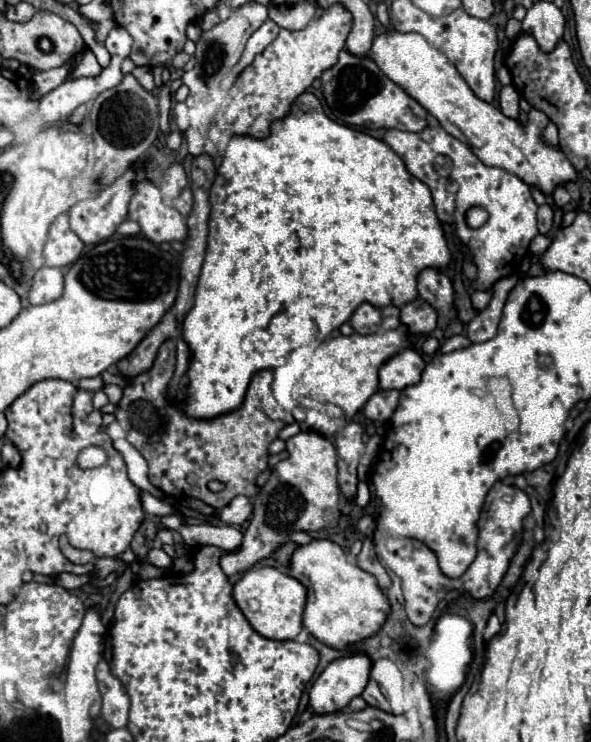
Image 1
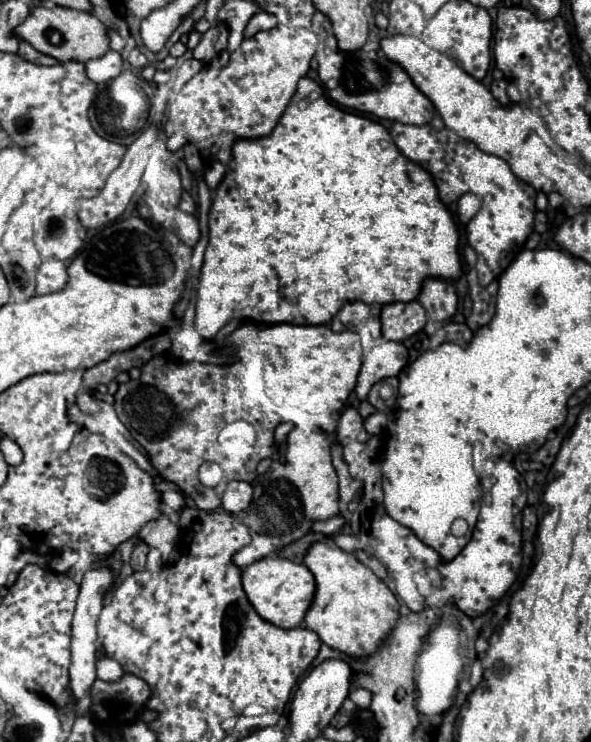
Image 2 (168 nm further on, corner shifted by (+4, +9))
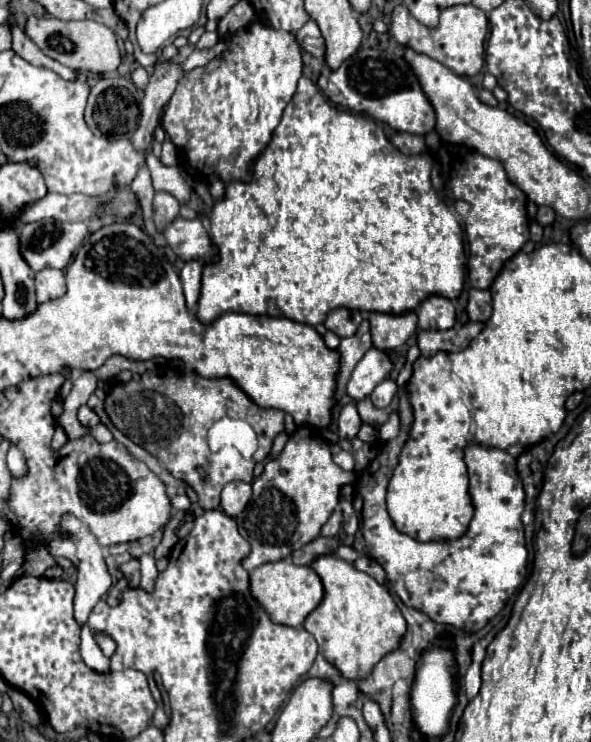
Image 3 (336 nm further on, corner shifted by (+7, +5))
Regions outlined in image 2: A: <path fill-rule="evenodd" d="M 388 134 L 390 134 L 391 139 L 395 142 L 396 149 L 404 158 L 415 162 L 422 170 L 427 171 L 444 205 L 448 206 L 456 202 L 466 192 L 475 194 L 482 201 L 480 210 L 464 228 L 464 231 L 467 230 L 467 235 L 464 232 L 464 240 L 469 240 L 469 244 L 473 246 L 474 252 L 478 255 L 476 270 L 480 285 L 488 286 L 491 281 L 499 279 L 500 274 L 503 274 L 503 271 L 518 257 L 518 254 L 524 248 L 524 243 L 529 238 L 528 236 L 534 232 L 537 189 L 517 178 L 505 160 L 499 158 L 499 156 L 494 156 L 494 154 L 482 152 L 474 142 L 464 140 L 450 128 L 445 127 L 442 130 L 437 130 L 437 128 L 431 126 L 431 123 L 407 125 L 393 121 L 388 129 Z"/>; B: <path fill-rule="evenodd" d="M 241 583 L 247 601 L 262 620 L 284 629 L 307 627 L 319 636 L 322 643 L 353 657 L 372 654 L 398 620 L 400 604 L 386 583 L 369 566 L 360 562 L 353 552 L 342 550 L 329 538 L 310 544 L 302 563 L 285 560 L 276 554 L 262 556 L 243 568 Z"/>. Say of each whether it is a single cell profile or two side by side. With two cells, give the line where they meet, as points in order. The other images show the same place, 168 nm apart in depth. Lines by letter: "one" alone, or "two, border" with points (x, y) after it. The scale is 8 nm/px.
A: one
B: two, border (301, 563), (312, 575), (314, 581), (314, 589), (304, 613), (303, 625)

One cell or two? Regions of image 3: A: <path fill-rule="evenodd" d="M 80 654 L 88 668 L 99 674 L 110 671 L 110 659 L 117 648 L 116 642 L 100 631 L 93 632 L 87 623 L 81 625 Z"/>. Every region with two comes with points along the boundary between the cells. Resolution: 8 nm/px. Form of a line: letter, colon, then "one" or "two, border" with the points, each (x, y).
A: two, border (93, 632), (93, 639), (108, 657)

